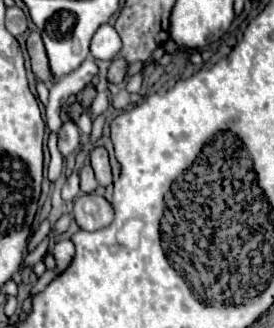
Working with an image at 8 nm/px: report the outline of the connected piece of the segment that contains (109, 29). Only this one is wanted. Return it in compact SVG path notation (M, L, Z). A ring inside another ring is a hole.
M105 23L97 29L91 39L91 55L99 61L111 61L121 49L121 37L113 29L113 25Z

